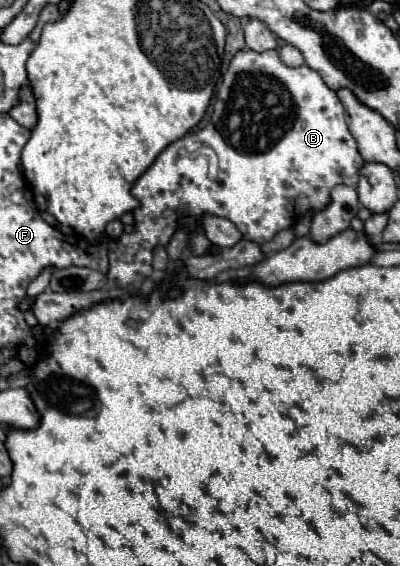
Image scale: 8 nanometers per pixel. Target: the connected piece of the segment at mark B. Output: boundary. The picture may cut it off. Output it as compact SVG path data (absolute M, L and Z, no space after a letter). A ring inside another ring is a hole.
M244 48L232 58L230 68L222 78L210 124L168 144L158 154L154 164L136 180L132 188L132 194L140 200L140 208L134 210L136 230L132 232L132 236L122 234L120 238L110 240L110 270L106 274L108 286L140 286L142 280L150 276L152 250L156 246L166 246L172 234L178 232L178 222L186 216L192 216L196 220L206 214L228 218L246 240L264 244L272 240L280 230L294 226L296 220L292 218L324 210L330 204L330 192L336 184L356 186L362 166L362 156L358 154L354 136L350 134L344 120L342 102L322 82L320 74L310 70L306 64L298 68L286 66L278 58L276 50L258 54ZM202 146L212 148L220 160L220 172L216 180L208 178L208 158L204 156L194 158L194 162L178 162L180 150L194 152Z

